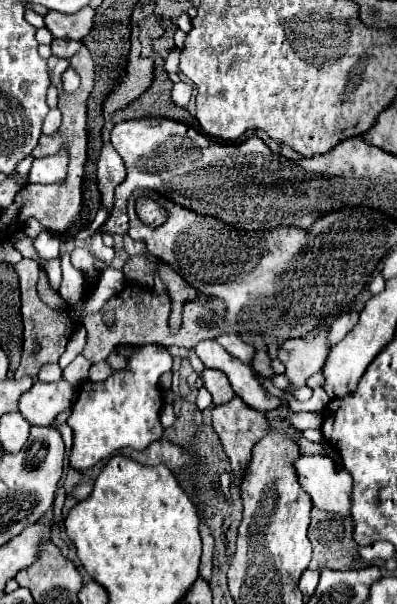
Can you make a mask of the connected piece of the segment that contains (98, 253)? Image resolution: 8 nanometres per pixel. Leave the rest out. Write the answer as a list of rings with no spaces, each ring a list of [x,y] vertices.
[[[94,235],[92,237],[92,247],[90,247],[90,251],[92,251],[92,255],[98,259],[98,261],[102,261],[102,263],[106,263],[106,265],[110,265],[112,263],[112,259],[114,259],[114,249],[110,249],[110,247],[106,247],[104,243],[102,243],[102,235]]]

